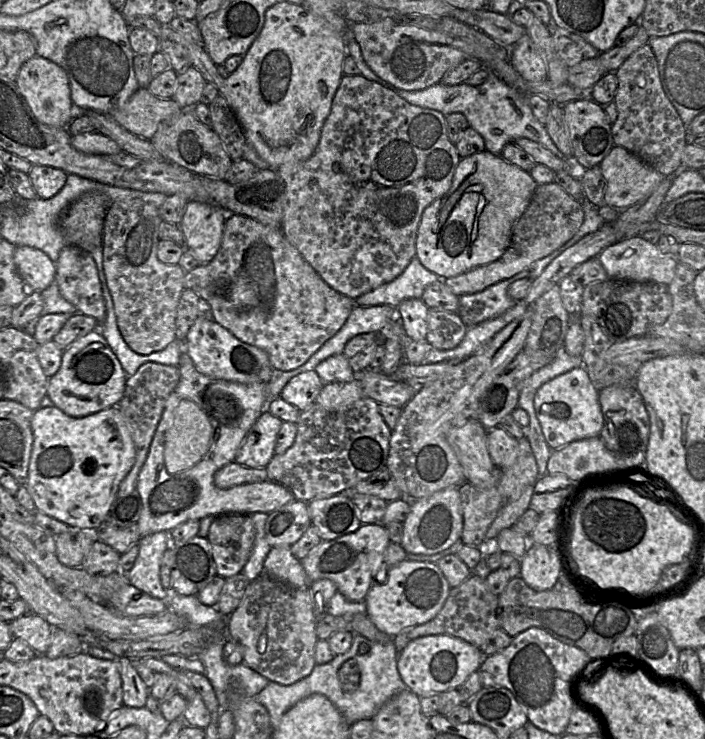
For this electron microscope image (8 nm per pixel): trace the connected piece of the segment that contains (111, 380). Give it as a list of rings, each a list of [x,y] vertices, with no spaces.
[[[99,330],[78,338],[63,351],[58,372],[49,378],[47,396],[68,416],[82,418],[118,406],[123,397],[127,375]]]

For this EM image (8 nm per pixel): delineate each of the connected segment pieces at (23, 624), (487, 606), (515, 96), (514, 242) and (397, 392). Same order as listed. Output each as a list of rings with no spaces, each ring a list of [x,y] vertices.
[[[28,612],[10,622],[14,637],[23,640],[37,654],[44,654],[52,641],[53,627],[41,616]]]
[[[471,574],[460,585],[453,587],[438,614],[430,621],[402,630],[392,638],[398,652],[412,640],[429,635],[449,635],[481,647],[499,627],[498,596],[491,592],[485,579]]]
[[[491,72],[489,78],[481,85],[472,86],[466,82],[447,85],[443,82],[417,91],[393,89],[409,103],[423,108],[437,110],[445,116],[462,113],[470,127],[474,128],[485,140],[486,150],[501,155],[504,146],[519,138],[528,138],[540,143],[557,157],[570,165],[569,174],[581,180],[581,170],[574,165],[573,158],[566,158],[551,139],[546,126],[538,121],[533,114],[528,96],[505,83],[496,73]]]
[[[555,182],[538,185],[529,206],[513,225],[509,247],[498,260],[442,280],[457,296],[483,291],[493,284],[513,277],[533,262],[562,247],[579,231],[583,222],[581,203],[560,185]]]
[[[372,368],[353,370],[355,379],[360,383],[364,396],[379,404],[405,406],[421,387],[414,387],[403,381],[389,379],[379,370]]]

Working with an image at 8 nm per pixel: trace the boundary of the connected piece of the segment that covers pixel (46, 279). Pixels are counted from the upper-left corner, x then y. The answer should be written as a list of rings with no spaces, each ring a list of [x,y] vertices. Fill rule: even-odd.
[[[17,246],[14,262],[29,291],[44,291],[55,281],[56,264],[41,250]]]

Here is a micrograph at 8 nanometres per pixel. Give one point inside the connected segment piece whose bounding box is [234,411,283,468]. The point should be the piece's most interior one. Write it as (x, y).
(257, 449)

